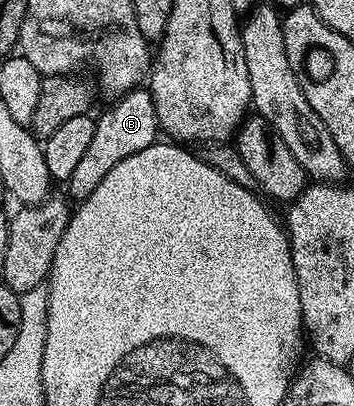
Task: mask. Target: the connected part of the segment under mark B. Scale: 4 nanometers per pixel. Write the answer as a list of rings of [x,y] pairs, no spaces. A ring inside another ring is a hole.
[[[138,87],[129,93],[122,93],[116,98],[117,101],[102,117],[96,118],[97,126],[95,135],[91,135],[91,143],[87,151],[79,158],[75,171],[71,171],[67,188],[68,196],[74,202],[80,203],[103,183],[103,179],[123,159],[135,155],[135,151],[143,151],[143,147],[151,147],[158,140],[159,126],[155,115],[155,103],[148,88]]]

